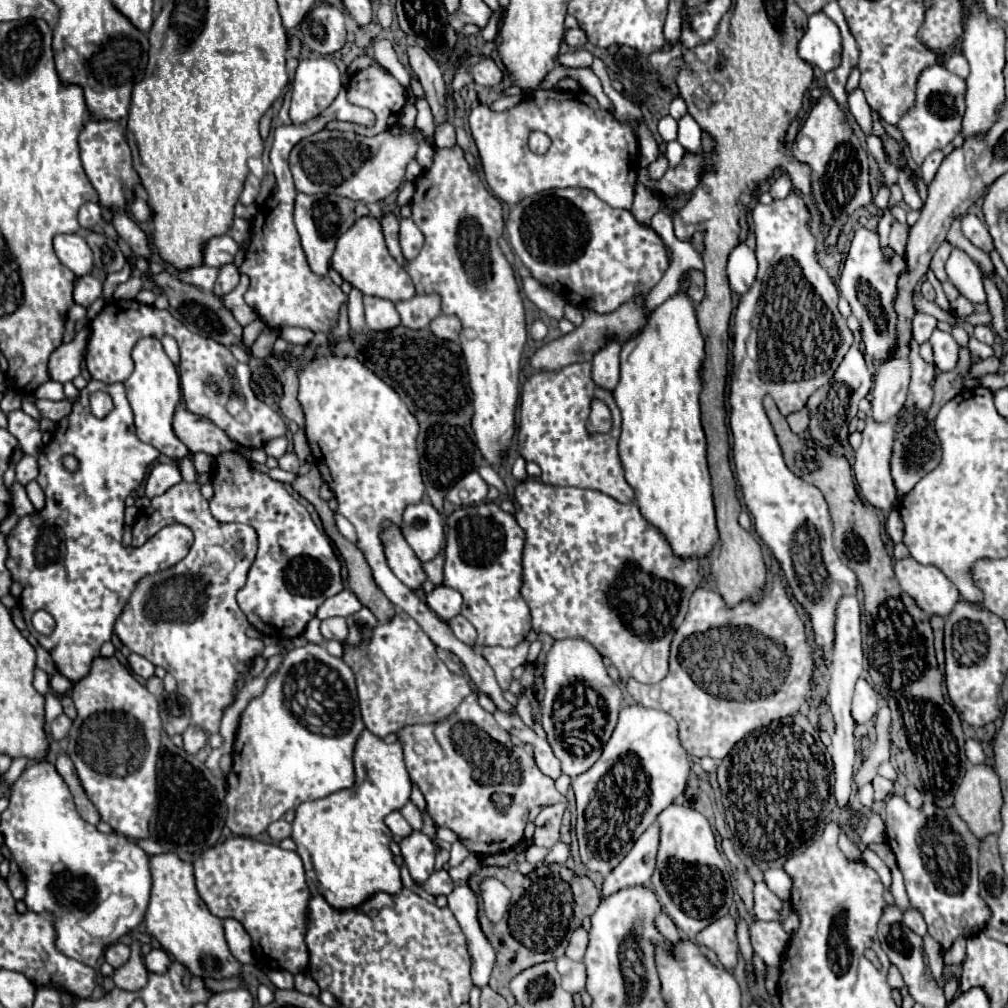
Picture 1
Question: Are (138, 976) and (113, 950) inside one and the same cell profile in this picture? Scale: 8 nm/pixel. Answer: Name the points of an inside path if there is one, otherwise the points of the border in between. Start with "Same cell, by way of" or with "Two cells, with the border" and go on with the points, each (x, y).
Two cells, with the border (115, 969), (122, 967), (123, 965), (125, 965), (125, 963), (127, 963), (127, 961), (129, 961), (129, 943)

